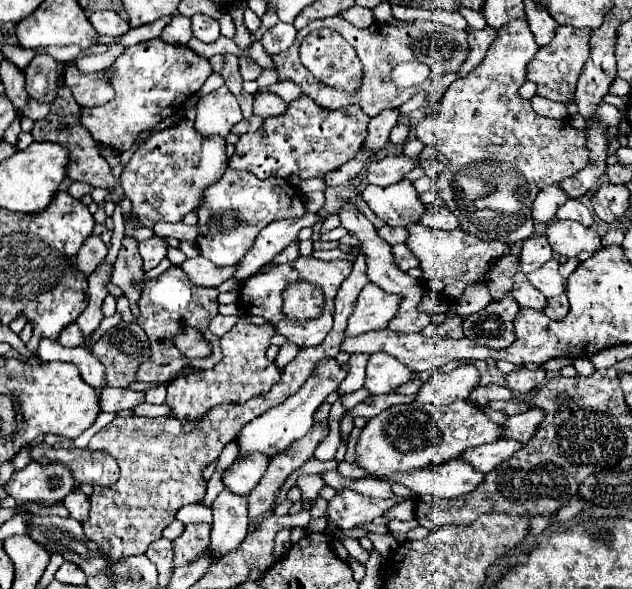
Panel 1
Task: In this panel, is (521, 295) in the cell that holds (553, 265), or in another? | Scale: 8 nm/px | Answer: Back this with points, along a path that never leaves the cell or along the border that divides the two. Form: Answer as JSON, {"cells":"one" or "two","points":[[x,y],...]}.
{"cells":"two","points":[[524,279],[526,281],[529,281],[539,292],[542,292],[542,295],[545,295],[548,299]]}

